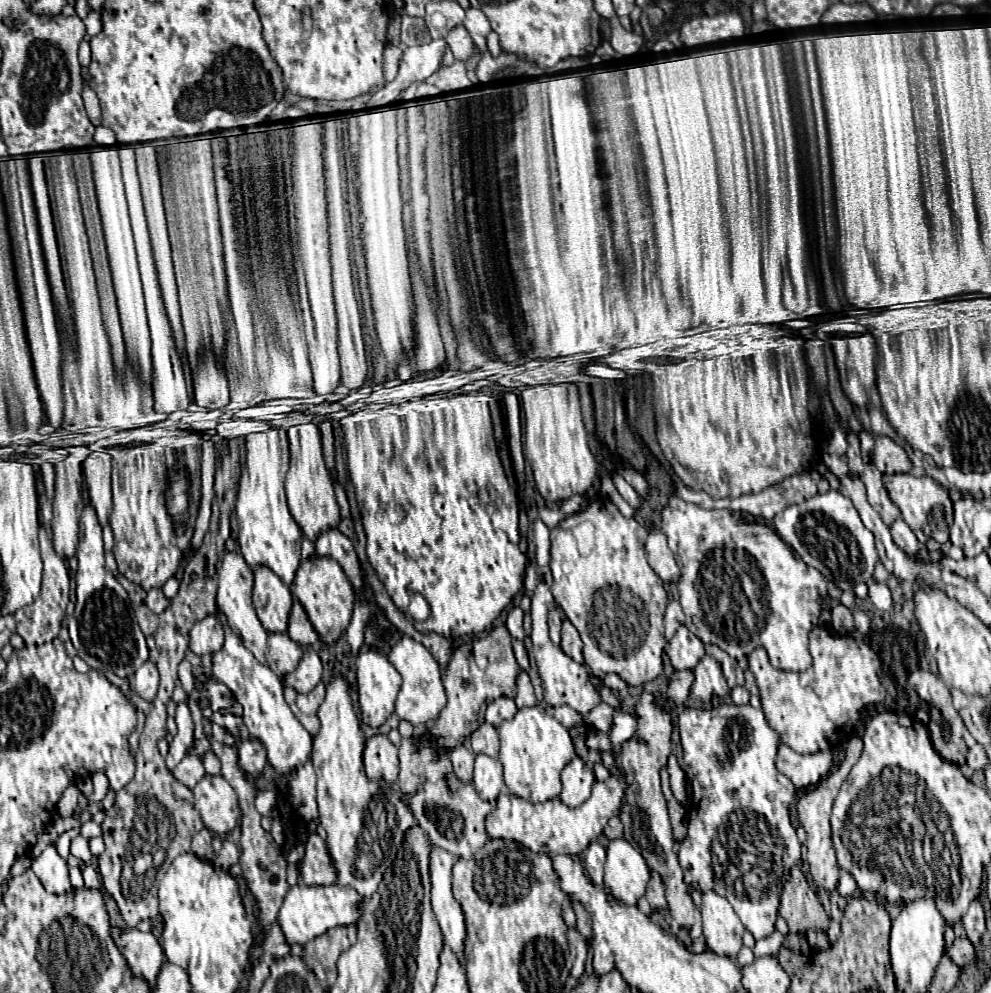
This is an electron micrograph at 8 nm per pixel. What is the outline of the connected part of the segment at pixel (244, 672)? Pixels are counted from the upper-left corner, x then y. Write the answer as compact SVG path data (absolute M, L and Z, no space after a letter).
M224 629L224 636L222 649L212 657L212 673L234 693L236 701L242 705L242 719L250 735L264 743L268 751L268 761L278 773L288 773L304 765L304 761L312 753L312 737L298 723L292 709L284 701L280 677L272 673L268 665L256 661L231 629Z

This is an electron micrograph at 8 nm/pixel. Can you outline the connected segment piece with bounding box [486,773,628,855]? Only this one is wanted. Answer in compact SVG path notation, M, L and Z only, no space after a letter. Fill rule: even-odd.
M610 775L610 779L604 783L596 781L590 799L574 809L564 805L558 797L544 803L530 803L516 795L500 794L496 799L494 811L486 817L486 833L490 839L516 841L534 853L578 855L588 847L588 843L602 835L604 825L610 817L620 815L620 809L624 807L626 789L628 783L624 781L624 775Z

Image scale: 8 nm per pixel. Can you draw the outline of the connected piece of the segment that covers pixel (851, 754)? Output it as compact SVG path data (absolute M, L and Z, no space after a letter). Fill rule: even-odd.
M852 737L846 745L846 759L840 763L836 773L830 773L826 779L822 779L812 791L808 791L806 795L802 795L797 803L797 812L799 823L806 829L808 841L806 841L806 849L808 849L808 864L810 873L814 877L814 883L820 885L826 891L834 891L838 887L838 879L840 879L840 867L836 861L836 851L832 847L832 837L830 837L830 813L832 813L832 805L834 799L840 791L840 785L844 783L844 779L848 777L850 769L860 759L864 743L861 737Z

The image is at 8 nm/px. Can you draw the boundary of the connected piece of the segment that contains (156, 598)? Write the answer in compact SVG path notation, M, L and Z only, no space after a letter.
M153 588L147 592L145 604L154 611L155 614L162 613L168 606L170 600L165 597L162 590Z

